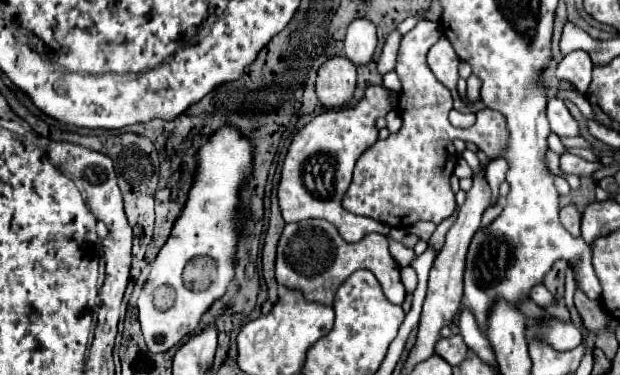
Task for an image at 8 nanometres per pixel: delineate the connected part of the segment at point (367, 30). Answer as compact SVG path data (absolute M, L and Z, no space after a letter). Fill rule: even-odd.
M359 18L353 20L347 28L347 38L345 38L345 56L361 66L361 64L369 64L373 54L377 48L377 34L375 34L375 24Z

